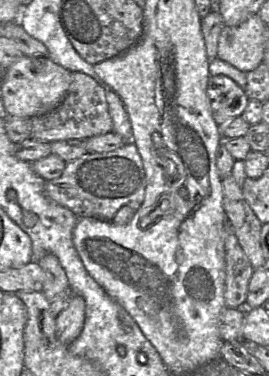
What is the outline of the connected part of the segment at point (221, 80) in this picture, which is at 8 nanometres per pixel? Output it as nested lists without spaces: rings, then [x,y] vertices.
[[[225,75],[209,76],[206,92],[213,119],[220,128],[241,116],[249,101],[243,88]]]

